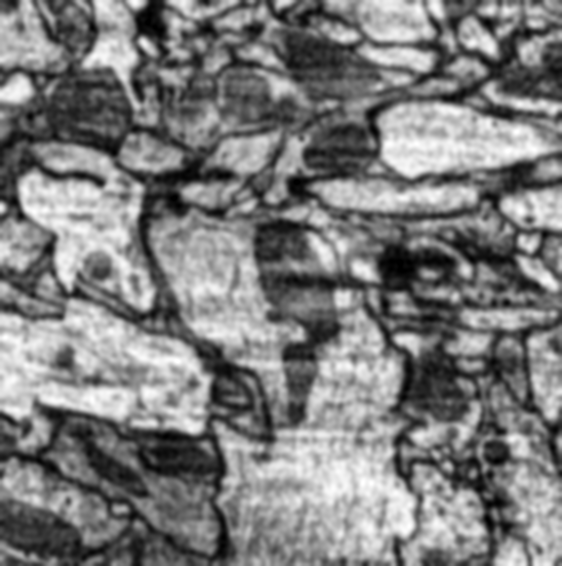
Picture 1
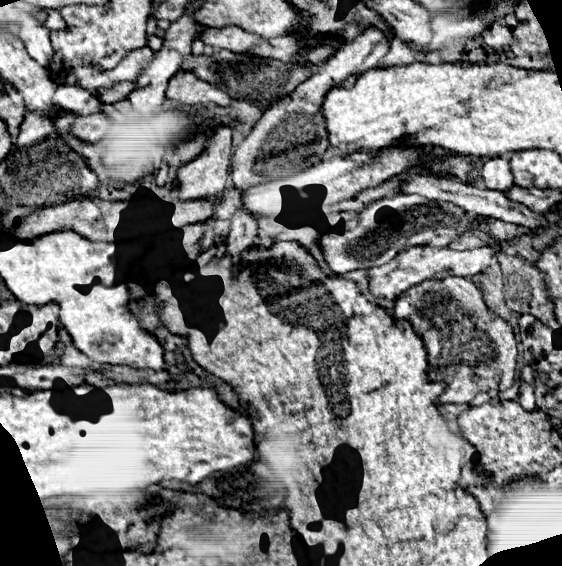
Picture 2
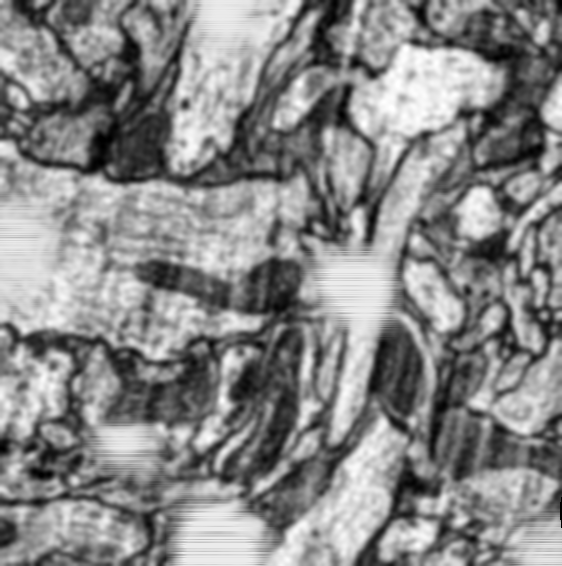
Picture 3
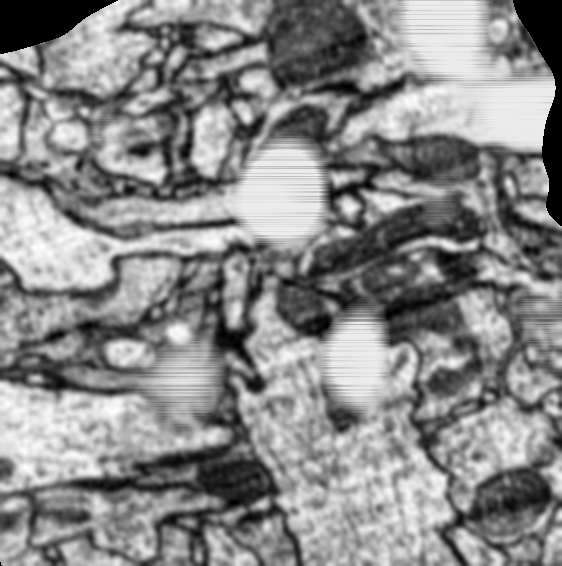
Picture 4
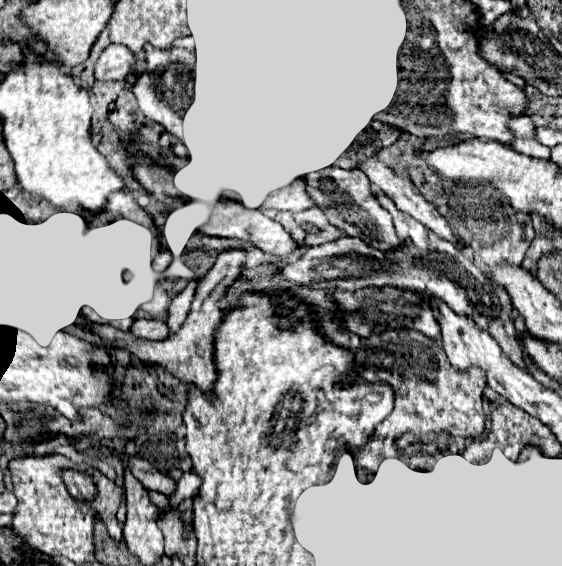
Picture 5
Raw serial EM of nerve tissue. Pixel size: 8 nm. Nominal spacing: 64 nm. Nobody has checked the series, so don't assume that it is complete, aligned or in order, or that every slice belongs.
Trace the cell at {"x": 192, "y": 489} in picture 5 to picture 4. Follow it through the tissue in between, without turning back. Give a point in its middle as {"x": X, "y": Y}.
{"x": 263, "y": 506}

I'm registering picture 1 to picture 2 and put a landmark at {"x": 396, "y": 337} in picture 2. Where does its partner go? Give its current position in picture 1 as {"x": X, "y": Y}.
{"x": 375, "y": 363}

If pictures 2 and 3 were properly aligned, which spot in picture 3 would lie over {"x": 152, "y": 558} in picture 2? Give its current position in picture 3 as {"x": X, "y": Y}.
{"x": 124, "y": 20}

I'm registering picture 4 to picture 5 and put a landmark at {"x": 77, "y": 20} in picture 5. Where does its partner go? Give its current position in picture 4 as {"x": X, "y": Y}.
{"x": 4, "y": 115}

